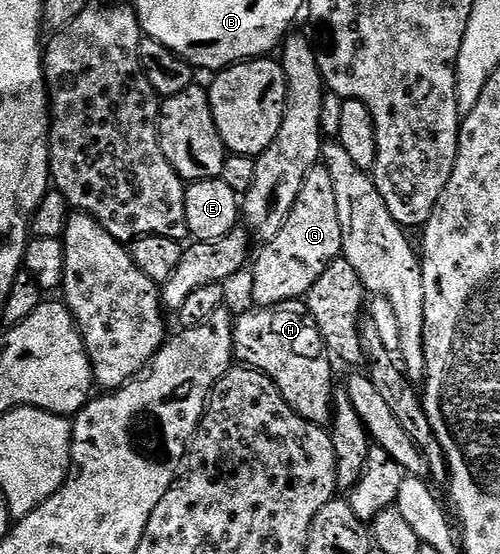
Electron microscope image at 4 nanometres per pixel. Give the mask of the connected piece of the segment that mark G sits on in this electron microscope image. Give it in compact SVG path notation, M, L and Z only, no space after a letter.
M317 164L305 175L305 183L277 235L272 241L262 246L263 250L254 258L255 282L251 285L251 297L256 306L276 305L282 301L306 298L307 293L321 279L321 271L329 263L340 260L343 244L341 243L341 219L337 219L337 195L333 192L333 179L323 164Z

